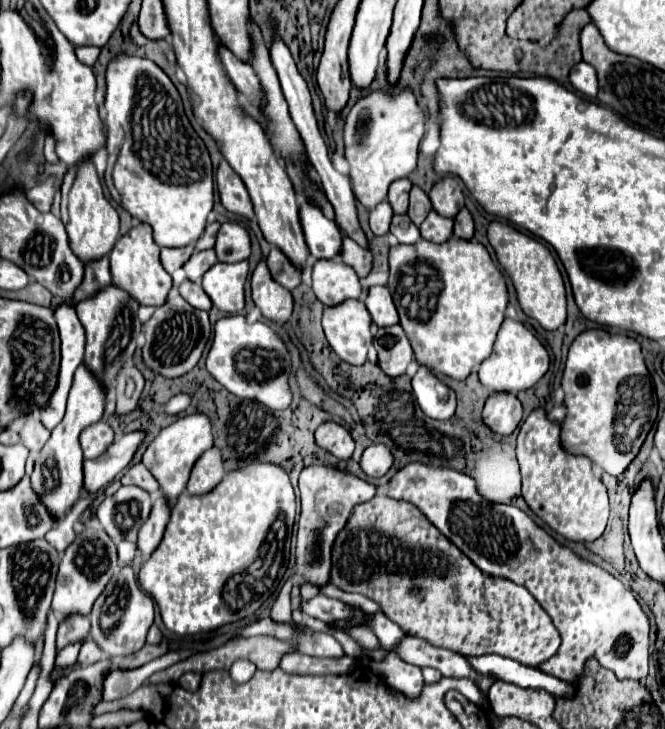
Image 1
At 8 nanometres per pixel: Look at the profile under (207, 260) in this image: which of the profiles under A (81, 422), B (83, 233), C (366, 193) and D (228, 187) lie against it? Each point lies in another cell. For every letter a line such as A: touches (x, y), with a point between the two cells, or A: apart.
A: apart
B: apart
C: apart
D: apart

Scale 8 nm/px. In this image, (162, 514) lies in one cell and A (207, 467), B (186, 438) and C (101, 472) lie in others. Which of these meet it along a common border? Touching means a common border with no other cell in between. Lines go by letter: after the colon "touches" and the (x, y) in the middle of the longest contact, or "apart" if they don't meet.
A: apart
B: touches (166, 500)
C: apart

